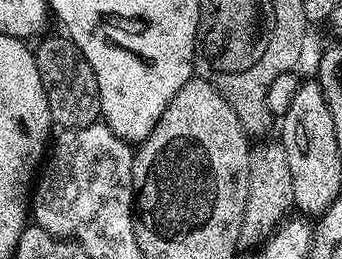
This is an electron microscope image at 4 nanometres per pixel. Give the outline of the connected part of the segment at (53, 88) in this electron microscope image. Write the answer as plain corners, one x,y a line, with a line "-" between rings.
63,34
60,35
52,35
49,39
41,38
41,43
35,44
38,77
42,77
42,89
50,105
53,124
69,131
86,129
86,125
94,125
102,119
98,77
94,77
94,69
90,69
90,61
86,61
78,45
74,45
71,39

